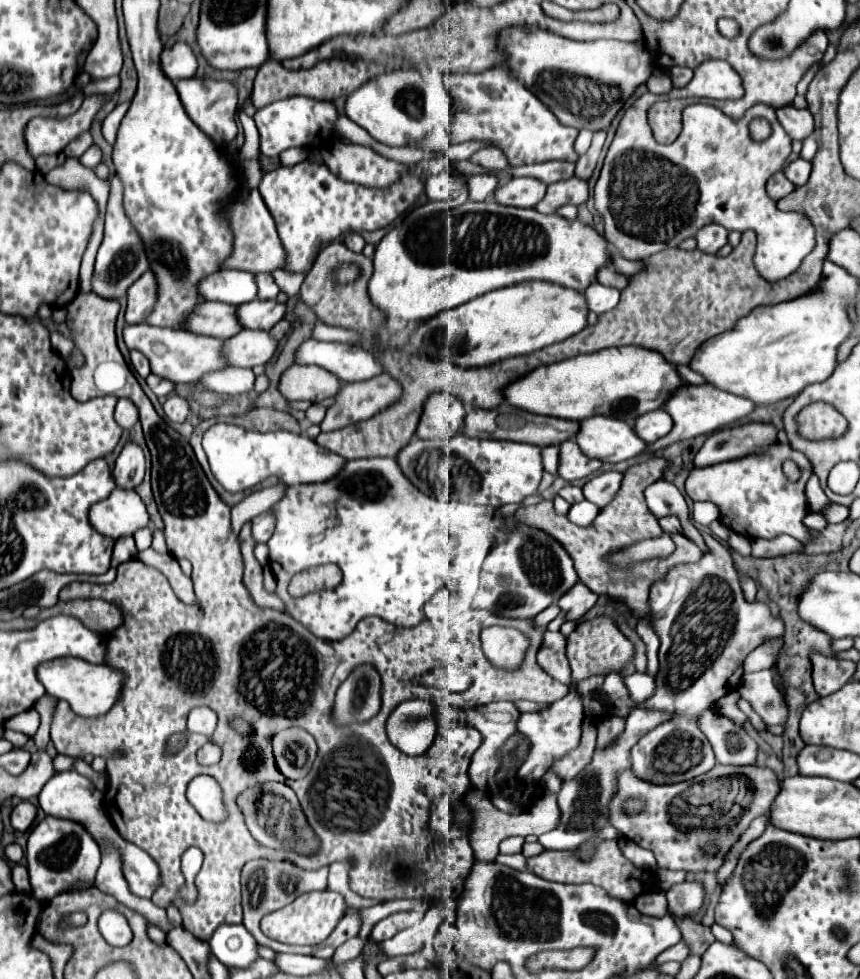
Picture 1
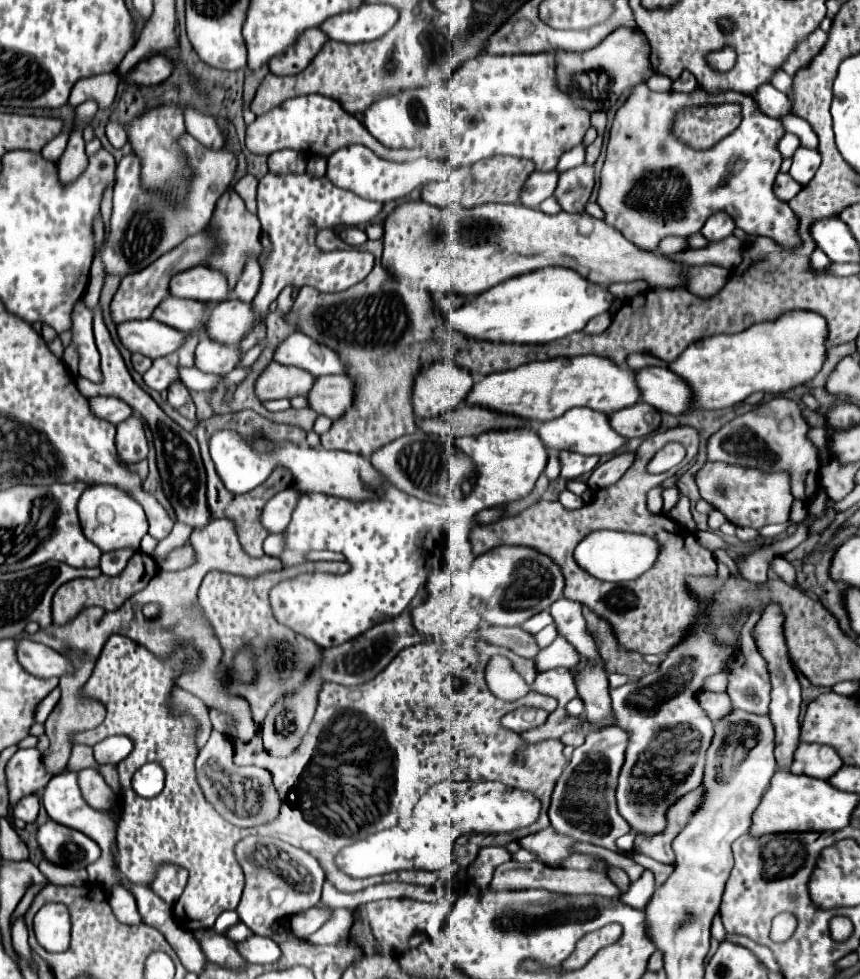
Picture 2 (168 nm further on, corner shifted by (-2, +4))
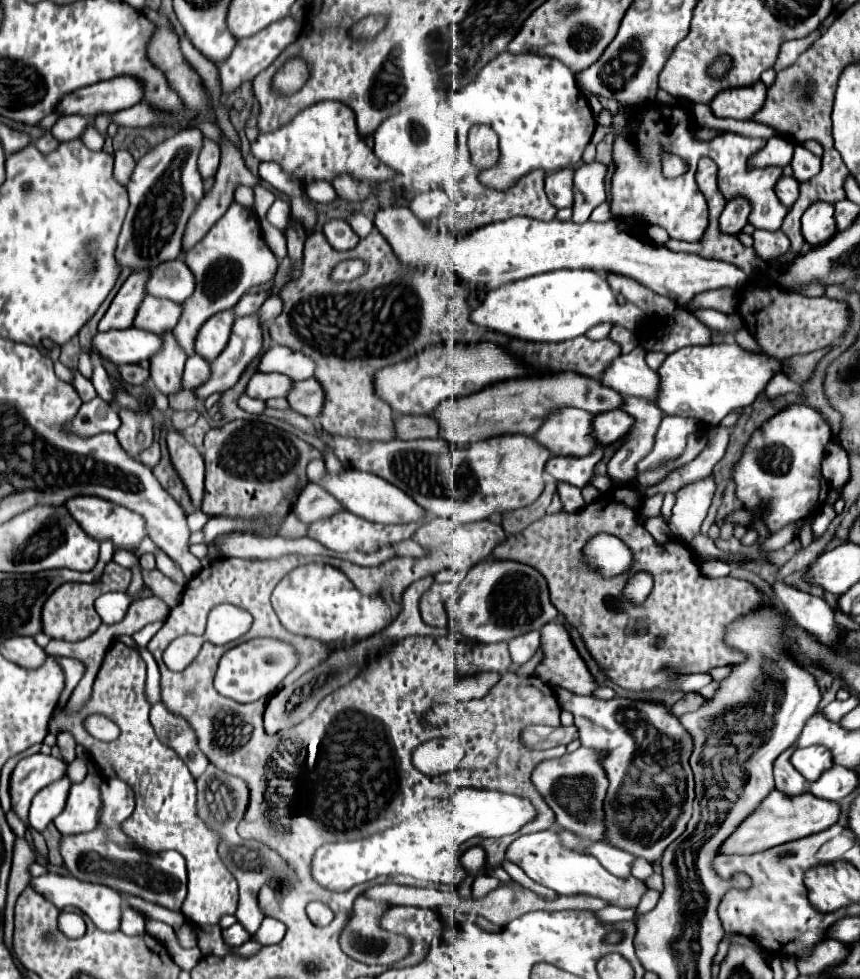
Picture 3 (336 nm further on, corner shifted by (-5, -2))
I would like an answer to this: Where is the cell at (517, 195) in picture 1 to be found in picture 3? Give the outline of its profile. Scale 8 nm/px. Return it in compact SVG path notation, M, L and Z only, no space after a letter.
M559 169L545 177L545 193L557 207L573 207L573 169Z

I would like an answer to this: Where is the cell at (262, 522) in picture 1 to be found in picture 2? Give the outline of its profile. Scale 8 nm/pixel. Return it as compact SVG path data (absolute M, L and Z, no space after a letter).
M288 487L280 493L276 493L262 511L262 525L268 533L282 533L286 525L290 523L290 515L294 511L294 503L298 501L300 491Z

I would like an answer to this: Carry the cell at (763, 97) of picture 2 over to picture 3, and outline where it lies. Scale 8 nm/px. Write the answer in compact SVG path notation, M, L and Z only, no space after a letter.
M761 81L745 87L725 89L719 91L711 103L709 109L715 117L733 117L733 119L751 119L757 109L761 109L761 103L765 101L765 85Z

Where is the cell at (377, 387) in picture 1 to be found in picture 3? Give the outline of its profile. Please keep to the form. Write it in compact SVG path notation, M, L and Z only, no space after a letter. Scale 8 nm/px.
M305 379L305 381L295 381L293 387L287 393L287 403L291 409L295 409L297 413L317 419L317 413L321 413L321 405L323 405L323 389L315 379Z

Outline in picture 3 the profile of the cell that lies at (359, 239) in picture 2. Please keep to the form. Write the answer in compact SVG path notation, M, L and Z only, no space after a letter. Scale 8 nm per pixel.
M329 219L325 225L323 225L323 235L327 237L329 245L337 251L347 251L347 249L353 249L359 241L359 237L355 235L355 231L349 227L347 221L343 219Z

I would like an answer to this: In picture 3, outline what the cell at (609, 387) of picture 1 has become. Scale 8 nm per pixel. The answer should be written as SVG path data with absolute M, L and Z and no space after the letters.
M555 373L541 377L519 377L493 383L473 395L453 397L437 405L433 411L433 419L441 427L439 437L449 441L451 445L463 447L469 443L477 443L481 439L505 435L505 433L523 433L533 435L535 429L545 421L545 417L553 409L579 407L593 415L609 409L617 409L621 405L621 395L613 389L605 389L601 383L581 377L577 373Z

